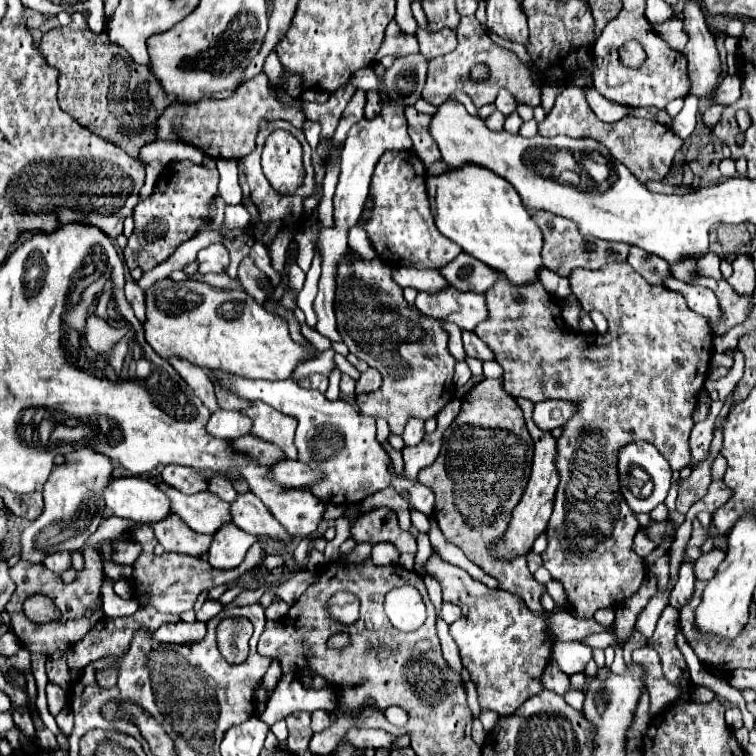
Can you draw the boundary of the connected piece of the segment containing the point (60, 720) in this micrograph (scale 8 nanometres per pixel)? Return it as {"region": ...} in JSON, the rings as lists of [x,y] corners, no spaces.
{"region":[[[65,706],[65,708],[55,716],[55,720],[57,720],[57,724],[59,724],[61,732],[69,736],[69,734],[71,734],[71,730],[73,730],[73,716],[71,716],[71,708],[69,708],[69,706]]]}

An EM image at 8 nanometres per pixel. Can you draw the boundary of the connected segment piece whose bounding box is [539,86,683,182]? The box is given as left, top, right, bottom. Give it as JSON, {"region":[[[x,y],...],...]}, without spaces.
{"region":[[[567,86],[555,100],[555,106],[551,108],[549,116],[539,124],[539,134],[541,136],[557,136],[565,134],[571,138],[593,138],[609,148],[615,160],[627,166],[627,170],[639,180],[663,180],[673,164],[673,158],[677,150],[683,146],[683,140],[673,134],[673,130],[665,124],[647,120],[647,118],[637,118],[637,116],[625,116],[613,124],[603,122],[595,116],[595,112],[589,108],[585,94],[579,92],[575,86]]]}

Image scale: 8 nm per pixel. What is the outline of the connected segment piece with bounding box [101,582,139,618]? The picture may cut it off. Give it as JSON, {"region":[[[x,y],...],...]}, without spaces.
{"region":[[[103,584],[103,588],[101,588],[101,592],[103,592],[103,612],[105,612],[105,616],[111,616],[111,618],[115,618],[115,616],[131,616],[131,614],[135,614],[137,612],[137,602],[135,602],[135,606],[133,606],[133,602],[129,600],[123,600],[123,598],[119,598],[115,592],[113,592],[113,586],[111,584]]]}

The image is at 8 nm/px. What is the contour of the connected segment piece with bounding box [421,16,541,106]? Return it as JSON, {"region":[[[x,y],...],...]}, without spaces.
{"region":[[[465,16],[461,18],[459,26],[457,26],[457,38],[459,38],[459,44],[453,52],[445,54],[445,56],[437,56],[433,60],[429,60],[429,70],[427,70],[427,80],[425,80],[425,88],[423,88],[423,100],[427,100],[429,104],[437,106],[441,104],[443,100],[449,98],[449,94],[453,90],[465,90],[465,82],[469,80],[469,70],[471,70],[471,64],[477,64],[477,62],[485,62],[491,66],[491,80],[495,82],[495,86],[499,88],[509,88],[513,90],[517,96],[521,96],[523,92],[529,90],[531,86],[531,104],[537,106],[541,102],[541,90],[535,90],[535,82],[533,80],[519,80],[519,74],[513,74],[511,72],[511,64],[503,64],[503,48],[499,48],[491,38],[489,34],[485,32],[485,28],[477,22],[475,16]]]}

